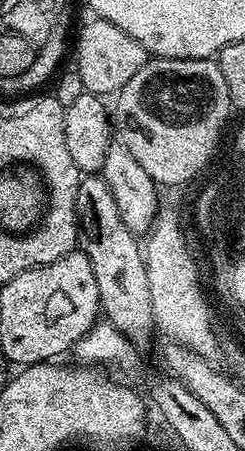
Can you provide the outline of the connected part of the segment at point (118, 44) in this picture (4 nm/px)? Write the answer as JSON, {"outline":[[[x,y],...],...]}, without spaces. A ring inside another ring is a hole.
{"outline":[[[91,19],[80,29],[80,34],[75,34],[74,45],[76,41],[76,73],[80,76],[80,81],[85,90],[97,95],[115,95],[120,92],[122,87],[126,87],[126,83],[130,83],[130,79],[134,79],[134,75],[138,75],[138,71],[142,71],[145,61],[149,60],[148,54],[142,47],[142,43],[138,43],[138,39],[130,39],[130,35],[126,35],[126,31],[122,31],[122,27],[114,27],[114,23],[109,21],[101,21],[99,19]]]}

